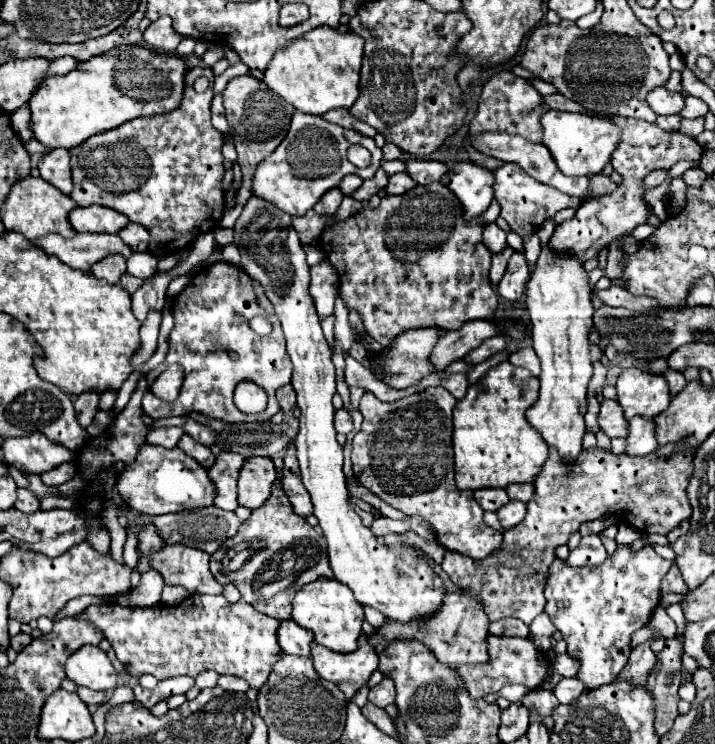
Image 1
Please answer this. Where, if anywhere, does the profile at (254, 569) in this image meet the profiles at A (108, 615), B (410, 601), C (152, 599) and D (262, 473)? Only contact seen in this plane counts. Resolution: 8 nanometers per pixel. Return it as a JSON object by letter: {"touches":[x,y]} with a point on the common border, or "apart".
{"A":{"touches":[259,610]},"B":{"touches":[326,557]},"C":"apart","D":{"touches":[268,497]}}

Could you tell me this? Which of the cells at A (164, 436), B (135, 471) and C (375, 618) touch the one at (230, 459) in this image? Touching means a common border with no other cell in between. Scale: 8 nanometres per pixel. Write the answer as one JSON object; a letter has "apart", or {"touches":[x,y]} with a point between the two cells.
{"A":"apart","B":{"touches":[213,485]},"C":"apart"}

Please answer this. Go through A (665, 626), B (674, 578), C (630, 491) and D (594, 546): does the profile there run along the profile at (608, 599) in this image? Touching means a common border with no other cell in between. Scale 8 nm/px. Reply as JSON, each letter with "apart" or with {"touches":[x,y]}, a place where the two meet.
{"A":{"touches":[651,614]},"B":{"touches":[663,578]},"C":{"touches":[546,584]},"D":{"touches":[585,565]}}

